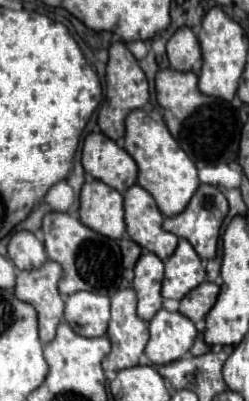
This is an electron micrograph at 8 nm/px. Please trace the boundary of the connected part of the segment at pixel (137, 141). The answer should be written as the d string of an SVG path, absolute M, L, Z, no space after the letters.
M133 110L127 120L127 134L125 134L125 150L135 158L139 176L137 184L143 186L157 202L163 216L175 216L185 210L189 204L193 192L199 186L197 168L191 162L191 158L181 150L181 146L173 140L169 134L163 116L157 110L145 112L145 110Z

